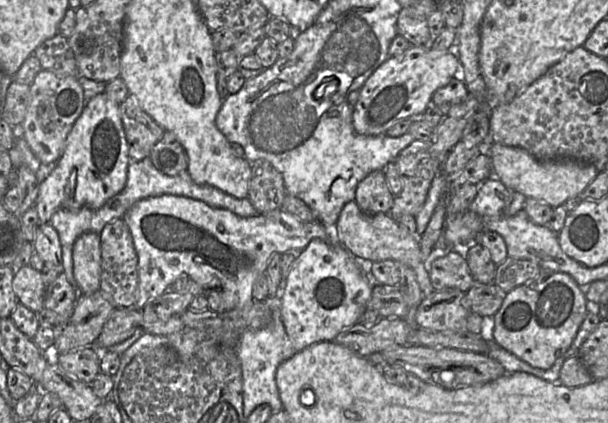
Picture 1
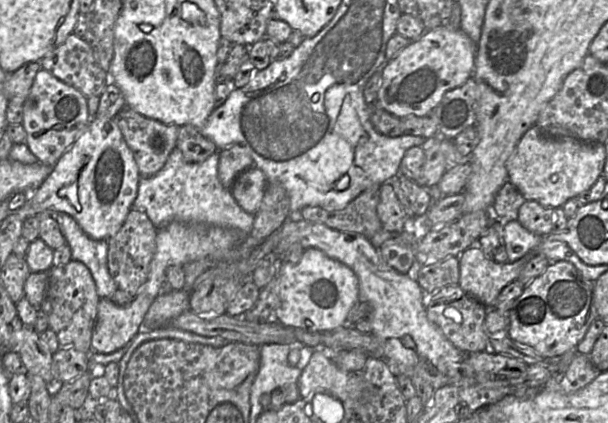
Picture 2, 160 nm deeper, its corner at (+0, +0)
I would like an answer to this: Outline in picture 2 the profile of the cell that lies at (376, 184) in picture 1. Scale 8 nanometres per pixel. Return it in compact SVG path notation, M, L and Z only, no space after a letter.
M390 182L380 185L380 200L377 206L377 214L384 230L392 234L399 234L404 230L408 217Z

